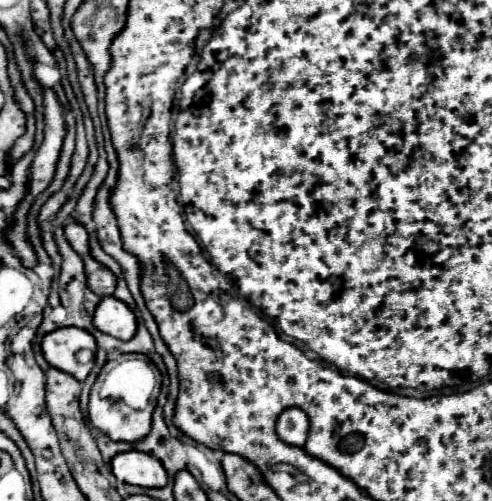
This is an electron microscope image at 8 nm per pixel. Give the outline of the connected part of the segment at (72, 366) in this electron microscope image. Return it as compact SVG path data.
M56 328L42 338L42 354L44 358L58 370L76 376L76 380L86 380L92 364L78 364L76 352L88 348L96 352L96 340L90 332L82 328Z

